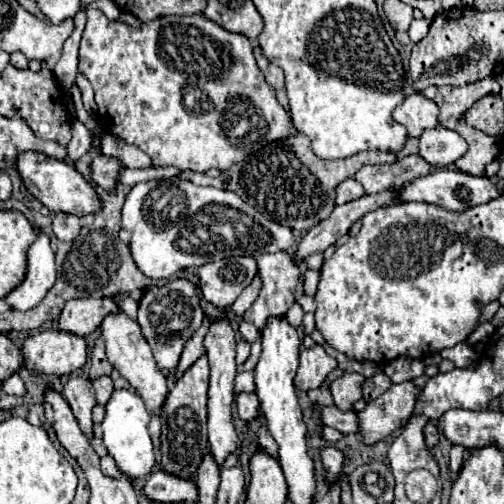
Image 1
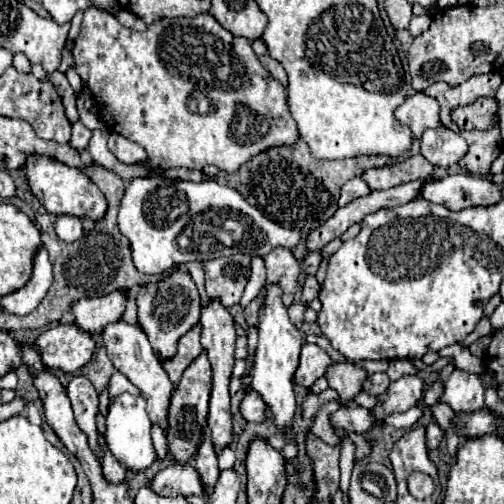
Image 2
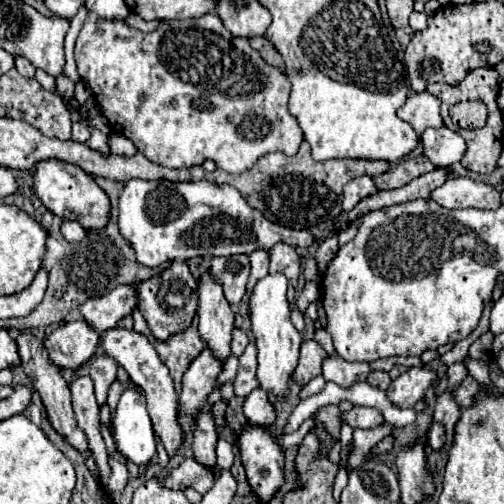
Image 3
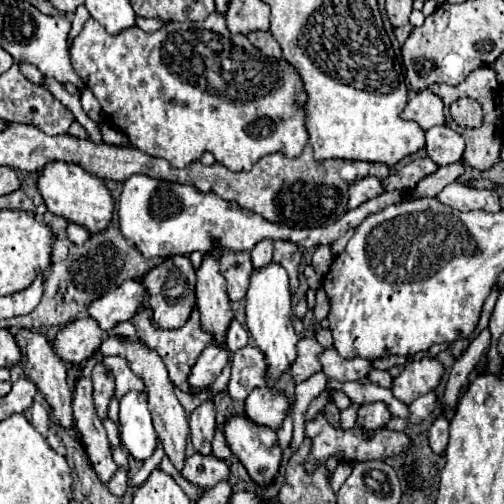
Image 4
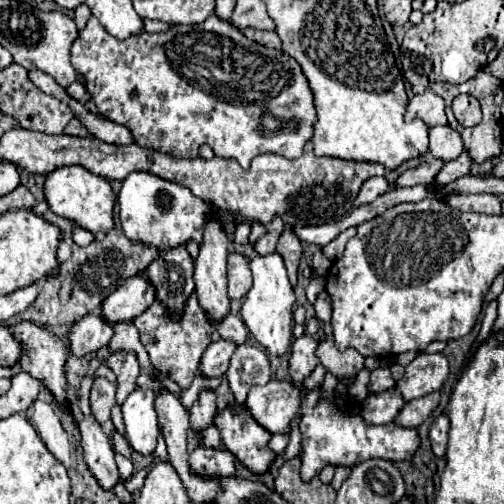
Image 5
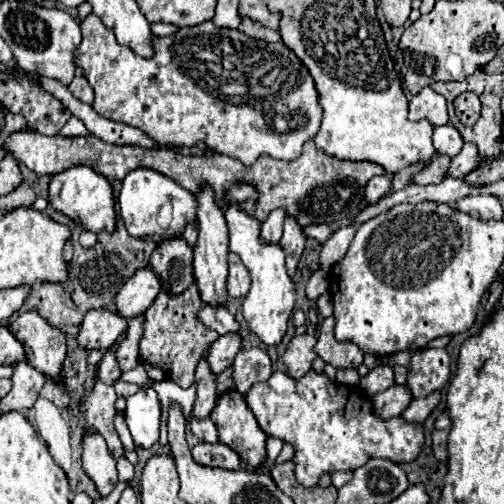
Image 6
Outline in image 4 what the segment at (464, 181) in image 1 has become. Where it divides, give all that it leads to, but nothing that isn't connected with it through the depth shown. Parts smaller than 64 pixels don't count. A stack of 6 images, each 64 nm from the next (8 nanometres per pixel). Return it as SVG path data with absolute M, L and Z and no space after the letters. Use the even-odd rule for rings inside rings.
M462 180L448 184L436 198L450 208L458 208L460 212L470 212L470 210L498 212L500 210L500 196L496 190L486 190L486 188L478 190Z

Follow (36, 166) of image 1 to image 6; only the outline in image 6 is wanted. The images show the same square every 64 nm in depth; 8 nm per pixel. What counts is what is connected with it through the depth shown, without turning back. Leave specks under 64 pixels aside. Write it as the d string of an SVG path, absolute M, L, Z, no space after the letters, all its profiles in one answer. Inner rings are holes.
M72 166L64 172L58 172L52 176L50 186L48 186L48 202L52 204L54 210L66 214L72 218L78 226L90 232L114 232L116 228L116 212L114 212L114 194L110 182L94 172L88 166Z

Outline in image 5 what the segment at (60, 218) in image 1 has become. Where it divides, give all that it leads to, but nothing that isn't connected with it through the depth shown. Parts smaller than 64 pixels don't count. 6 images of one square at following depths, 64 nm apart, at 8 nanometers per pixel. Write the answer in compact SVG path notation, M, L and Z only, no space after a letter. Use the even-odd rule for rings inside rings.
M74 226L74 228L72 228L72 238L74 238L74 242L76 242L78 246L88 246L88 244L94 240L94 236L92 236L88 230L80 228L80 226Z

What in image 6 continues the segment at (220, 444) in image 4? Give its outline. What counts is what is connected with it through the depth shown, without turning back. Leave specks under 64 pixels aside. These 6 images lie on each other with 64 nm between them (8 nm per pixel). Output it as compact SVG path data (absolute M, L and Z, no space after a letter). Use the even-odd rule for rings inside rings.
M194 416L190 418L190 430L196 438L200 438L202 442L208 442L208 444L216 444L218 442L218 430L214 426L214 422L210 418L206 420L196 420Z

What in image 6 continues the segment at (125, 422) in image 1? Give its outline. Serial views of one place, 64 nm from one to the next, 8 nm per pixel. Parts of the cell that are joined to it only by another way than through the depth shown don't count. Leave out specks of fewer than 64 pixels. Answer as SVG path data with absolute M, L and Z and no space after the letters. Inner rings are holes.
M142 388L126 398L124 418L138 448L152 448L160 430L160 400L154 388Z

